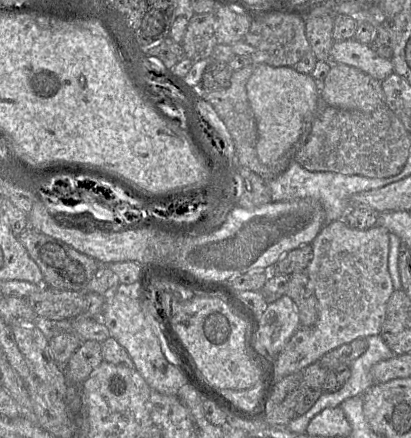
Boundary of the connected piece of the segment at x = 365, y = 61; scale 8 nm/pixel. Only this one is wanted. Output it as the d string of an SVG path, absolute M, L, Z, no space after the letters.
M355 39L334 42L330 62L357 68L378 81L383 81L394 73L390 59L380 57L369 45Z

